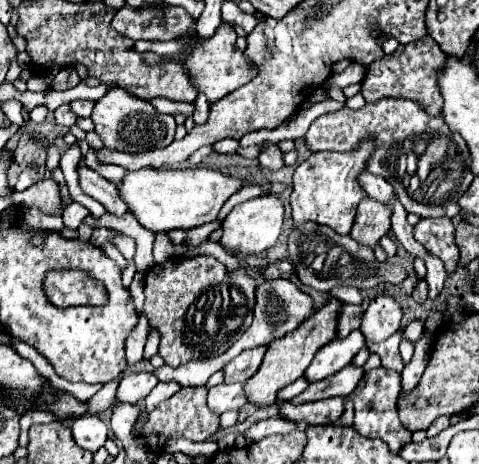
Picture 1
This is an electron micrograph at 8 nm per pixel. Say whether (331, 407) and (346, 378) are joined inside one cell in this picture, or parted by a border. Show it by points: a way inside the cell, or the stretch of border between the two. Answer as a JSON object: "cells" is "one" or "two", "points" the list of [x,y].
{"cells":"two","points":[[289,400],[292,404],[300,405],[307,404],[308,402],[317,402],[318,400],[325,400],[326,398],[345,397]]}

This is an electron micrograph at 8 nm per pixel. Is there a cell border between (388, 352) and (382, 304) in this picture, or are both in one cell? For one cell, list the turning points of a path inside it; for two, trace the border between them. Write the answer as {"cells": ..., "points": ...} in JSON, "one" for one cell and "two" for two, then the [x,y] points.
{"cells":"two","points":[[365,341],[368,341],[369,343],[383,342],[384,340],[387,340],[390,336],[392,336],[392,334],[395,334],[399,329],[401,329]]}

